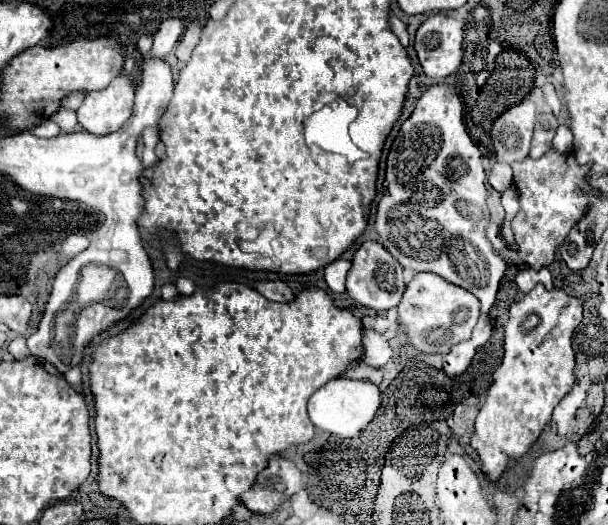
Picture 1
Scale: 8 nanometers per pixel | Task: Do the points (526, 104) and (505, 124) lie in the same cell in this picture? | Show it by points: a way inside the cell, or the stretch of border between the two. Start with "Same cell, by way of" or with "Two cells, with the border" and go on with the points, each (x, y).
Same cell, by way of (515, 113)

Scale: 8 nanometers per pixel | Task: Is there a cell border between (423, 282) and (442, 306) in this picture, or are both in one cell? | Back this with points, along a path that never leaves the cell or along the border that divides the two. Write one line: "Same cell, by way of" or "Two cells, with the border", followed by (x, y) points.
Same cell, by way of (442, 305)

